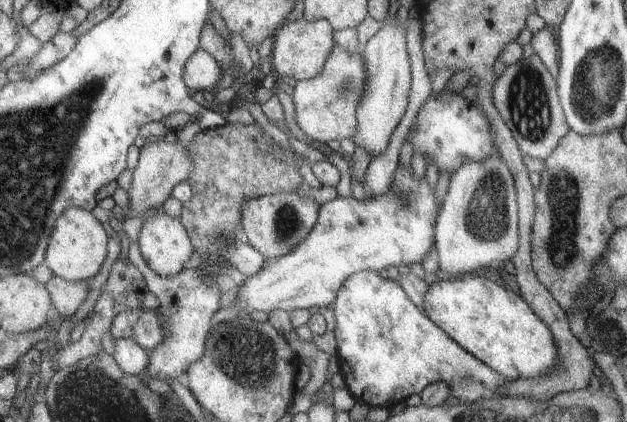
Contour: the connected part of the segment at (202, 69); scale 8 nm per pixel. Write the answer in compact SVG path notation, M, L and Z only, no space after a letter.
M202 47L188 60L185 80L192 92L218 89L223 67L208 50Z

